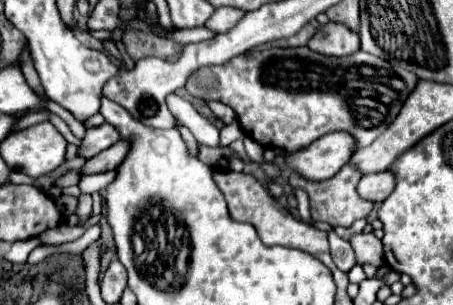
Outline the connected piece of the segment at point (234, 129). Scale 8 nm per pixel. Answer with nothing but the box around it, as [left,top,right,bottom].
[220,122,245,147]

